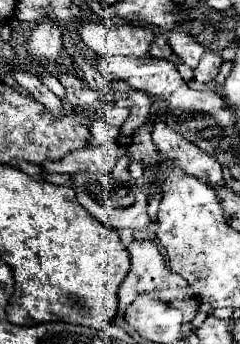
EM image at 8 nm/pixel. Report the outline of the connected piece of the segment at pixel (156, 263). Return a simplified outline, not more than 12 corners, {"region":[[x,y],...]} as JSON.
{"region":[[134,240],[126,250],[132,268],[120,284],[114,322],[140,294],[164,302],[200,300],[182,276],[166,268],[154,240]]}

